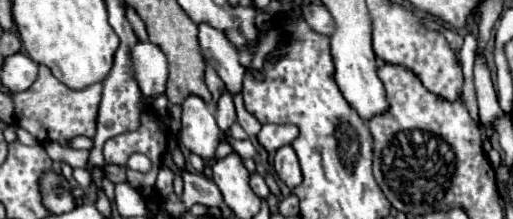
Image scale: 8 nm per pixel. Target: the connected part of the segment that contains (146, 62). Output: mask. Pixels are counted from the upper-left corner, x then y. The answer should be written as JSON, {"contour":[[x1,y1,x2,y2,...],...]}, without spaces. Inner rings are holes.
{"contour":[[137,42,131,48,135,78,145,96,159,96,167,82,167,58,159,46,151,42]]}

